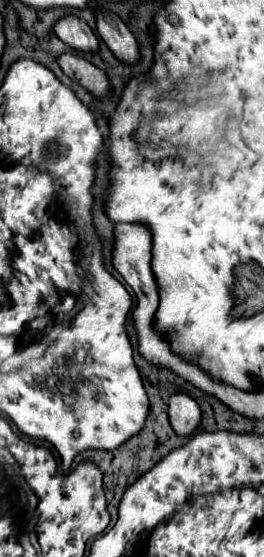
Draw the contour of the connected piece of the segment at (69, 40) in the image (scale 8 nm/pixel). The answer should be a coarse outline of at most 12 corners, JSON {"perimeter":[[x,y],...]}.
{"perimeter":[[77,16],[57,20],[53,30],[75,50],[93,52],[97,36]]}

